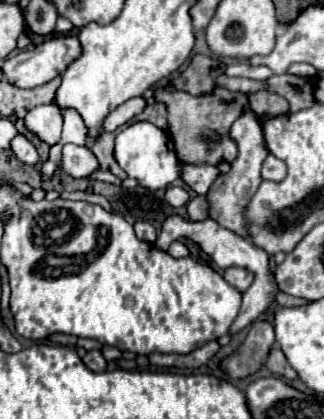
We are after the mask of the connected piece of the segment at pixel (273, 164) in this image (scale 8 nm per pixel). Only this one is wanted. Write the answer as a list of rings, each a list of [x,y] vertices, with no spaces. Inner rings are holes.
[[[268,154],[268,158],[264,160],[264,166],[262,166],[262,178],[264,180],[284,180],[286,176],[286,164],[282,160],[278,160],[276,156]]]

